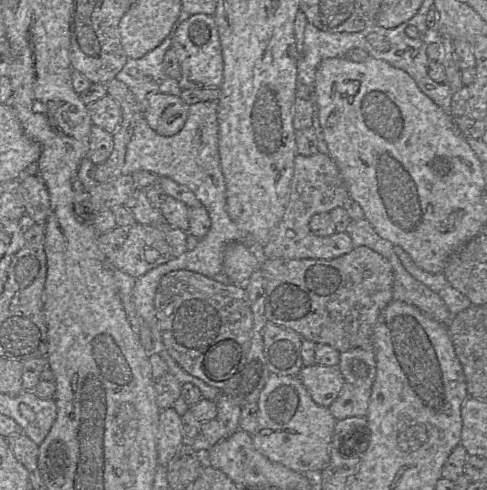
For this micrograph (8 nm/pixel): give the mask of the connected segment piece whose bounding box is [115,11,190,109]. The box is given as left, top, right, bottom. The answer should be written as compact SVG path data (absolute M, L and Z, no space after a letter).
M182 11L172 26L169 35L154 50L139 59L128 58L126 64L117 73L115 79L123 82L130 89L141 109L149 93L162 93L180 96L182 89L177 80L170 78L163 70L163 59L171 47L172 39L178 26L189 14Z

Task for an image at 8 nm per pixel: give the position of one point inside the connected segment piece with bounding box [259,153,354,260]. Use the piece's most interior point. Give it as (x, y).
(317, 187)

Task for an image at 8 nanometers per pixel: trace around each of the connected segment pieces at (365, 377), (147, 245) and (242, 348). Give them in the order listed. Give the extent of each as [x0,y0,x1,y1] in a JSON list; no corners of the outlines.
[[328,345,376,421],[98,223,173,279],[155,270,253,388]]

